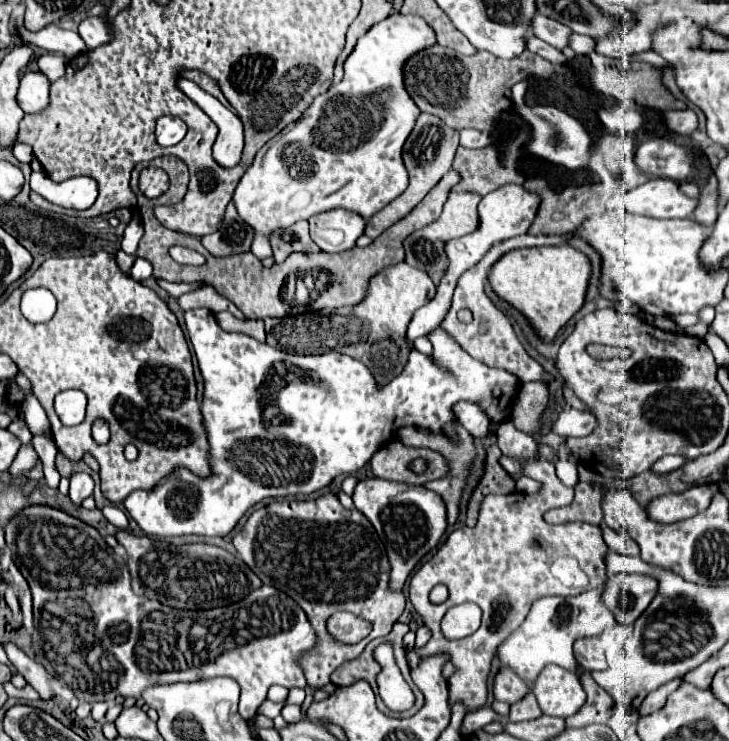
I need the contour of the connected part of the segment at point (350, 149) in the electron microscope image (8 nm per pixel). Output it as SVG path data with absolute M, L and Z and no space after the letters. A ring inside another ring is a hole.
M394 14L378 22L356 42L352 56L346 58L342 82L320 94L298 122L284 128L256 154L254 164L244 172L232 196L240 218L255 232L250 248L255 256L260 260L272 256L269 236L278 228L288 228L298 220L308 220L314 214L334 208L352 210L368 220L404 192L408 186L408 172L402 164L402 144L412 132L420 110L404 90L402 64L414 52L434 42L432 28L418 16Z

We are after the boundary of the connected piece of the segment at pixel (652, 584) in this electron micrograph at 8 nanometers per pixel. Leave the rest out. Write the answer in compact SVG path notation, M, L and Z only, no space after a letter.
M616 574L604 586L602 600L620 624L630 626L648 608L656 590L658 582L648 574Z

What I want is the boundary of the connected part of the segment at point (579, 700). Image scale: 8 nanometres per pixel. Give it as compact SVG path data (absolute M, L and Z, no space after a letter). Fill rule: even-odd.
M546 666L538 674L534 682L534 694L540 710L558 718L576 714L586 702L578 674L572 674L572 670L564 670L560 666Z

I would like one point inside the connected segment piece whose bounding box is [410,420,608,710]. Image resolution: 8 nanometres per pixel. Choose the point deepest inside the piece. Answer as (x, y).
(503, 564)

